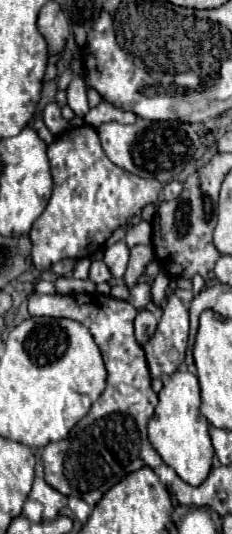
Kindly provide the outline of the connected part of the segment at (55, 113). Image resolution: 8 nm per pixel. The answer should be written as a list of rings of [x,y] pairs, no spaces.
[[[50,103],[50,105],[44,109],[44,123],[46,123],[46,127],[48,127],[48,131],[50,131],[52,135],[58,135],[58,133],[62,133],[62,131],[68,129],[68,121],[62,119],[60,107],[58,107],[56,103]]]

